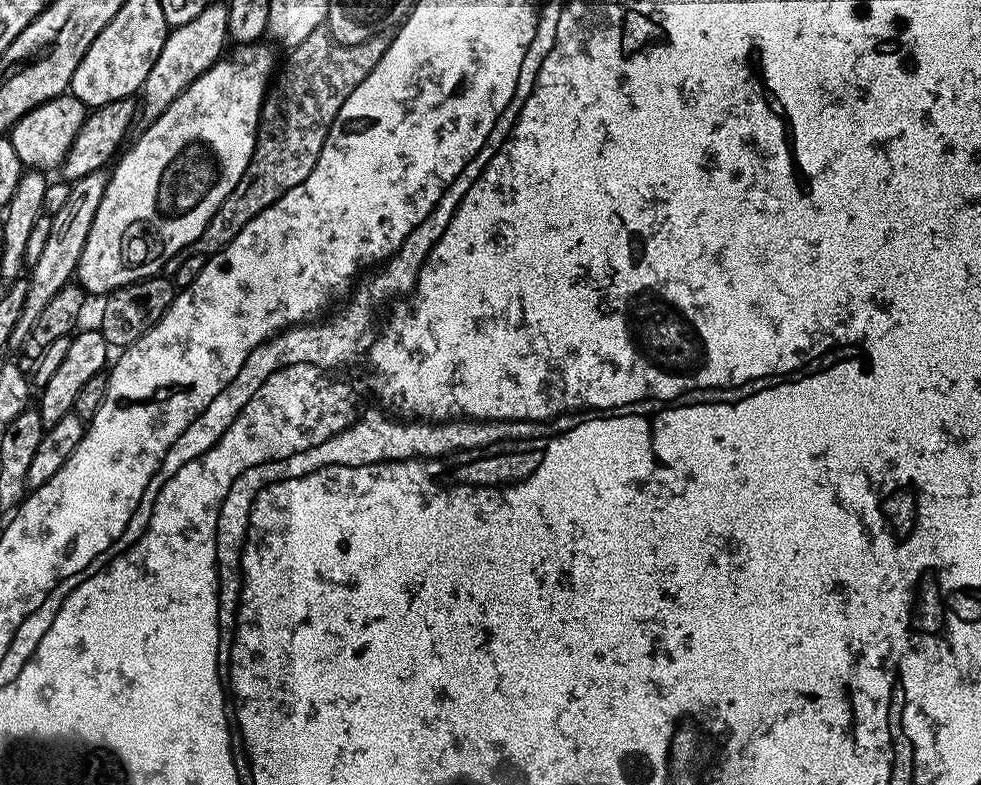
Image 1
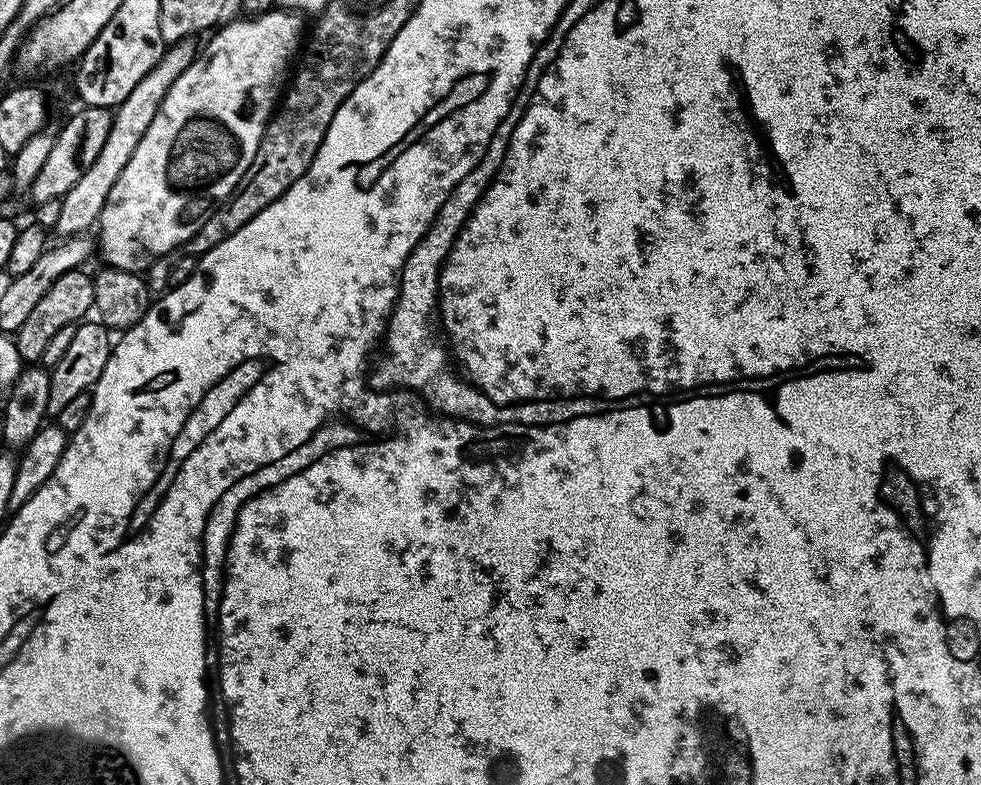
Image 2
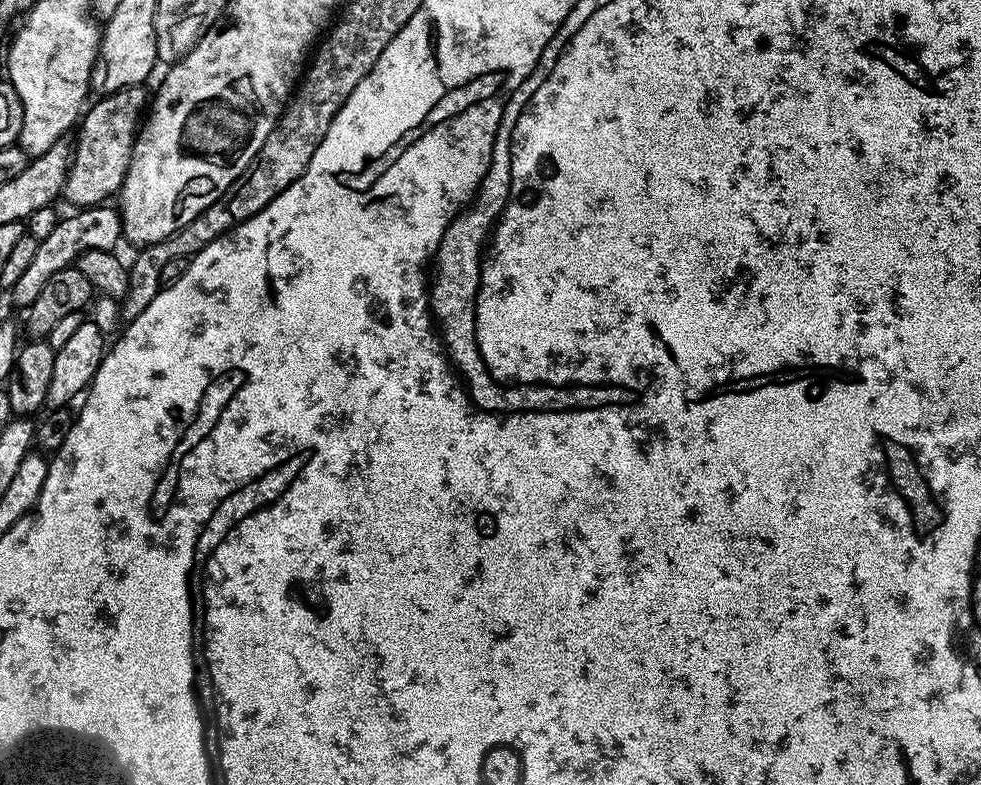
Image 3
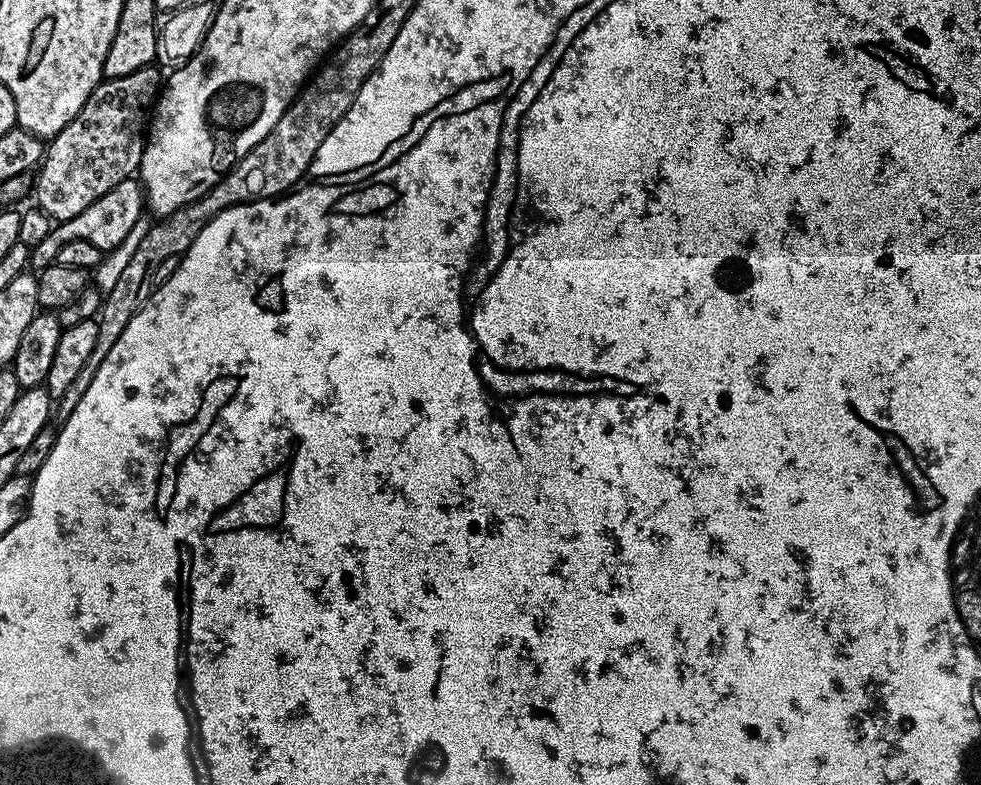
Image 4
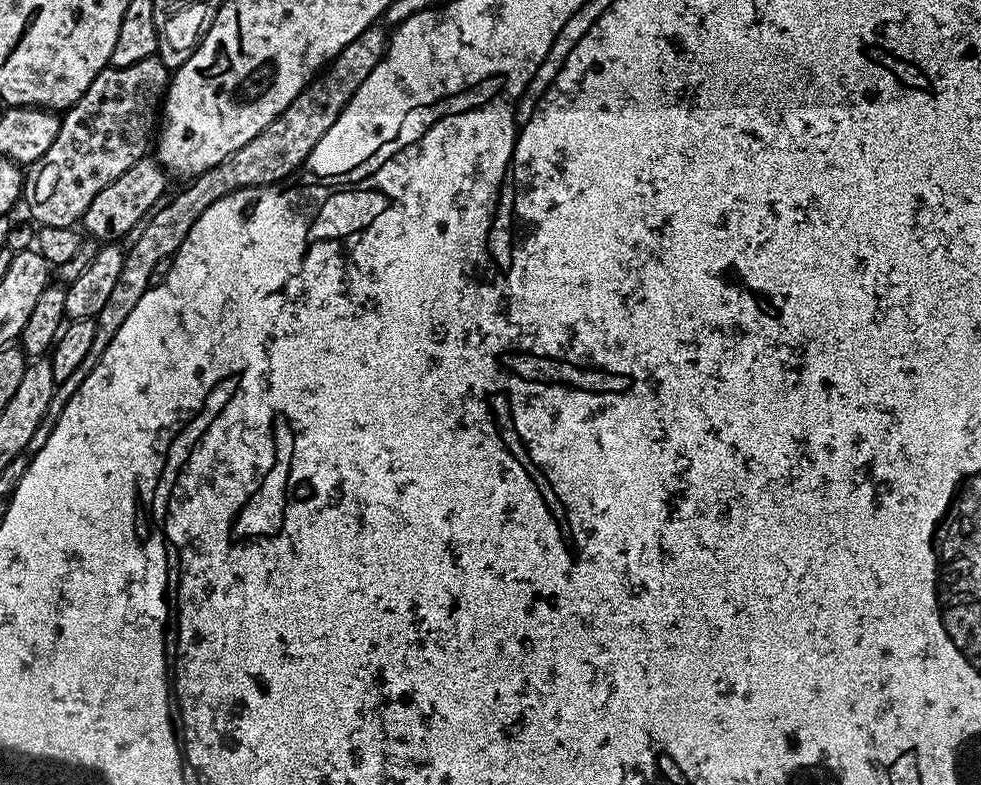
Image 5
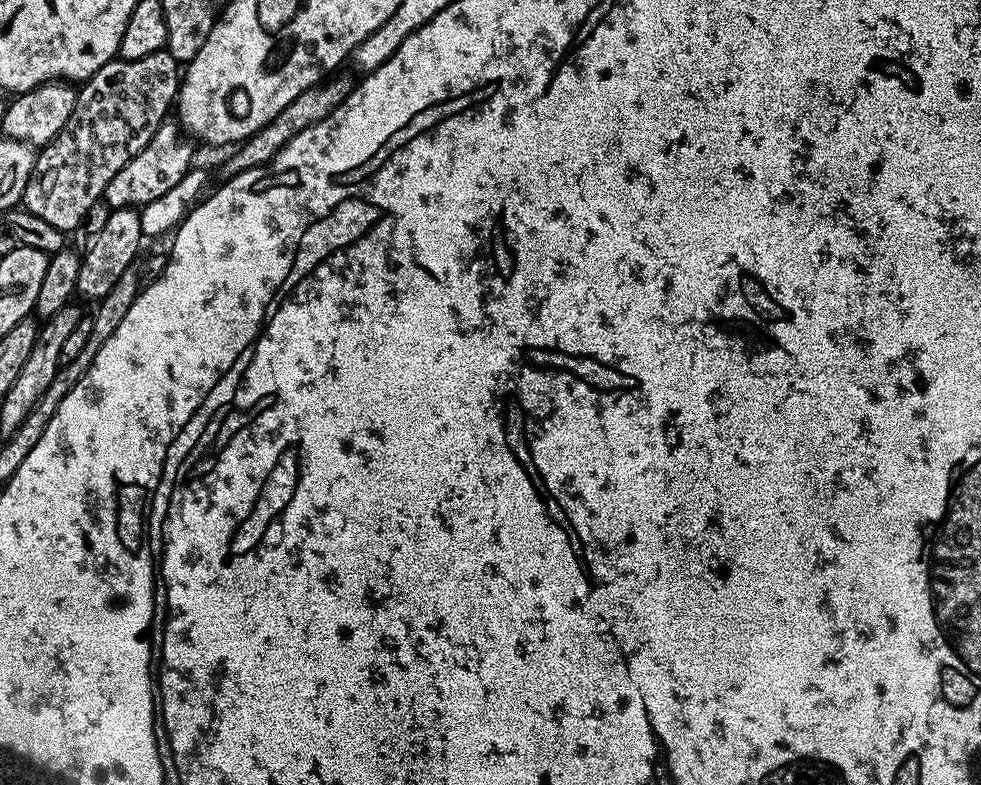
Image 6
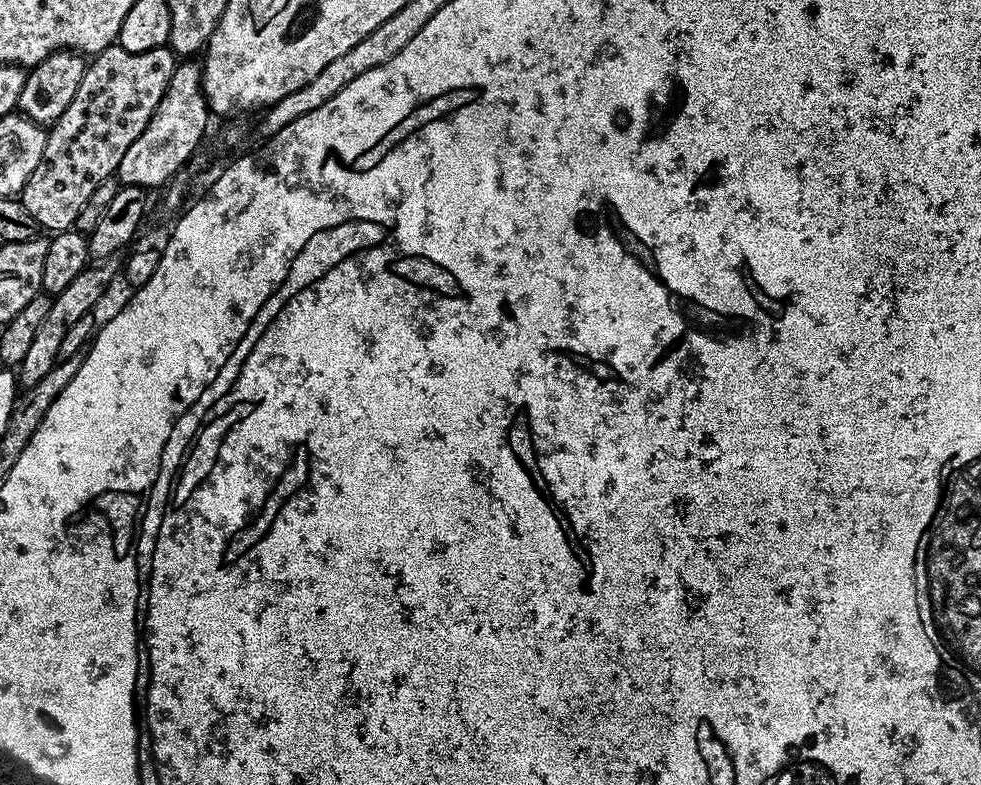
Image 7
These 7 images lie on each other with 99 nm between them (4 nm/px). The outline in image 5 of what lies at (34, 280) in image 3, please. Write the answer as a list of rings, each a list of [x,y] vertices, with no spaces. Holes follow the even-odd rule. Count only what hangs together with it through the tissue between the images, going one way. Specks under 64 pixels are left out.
[[[145,158],[134,162],[122,178],[114,178],[106,190],[102,190],[90,206],[86,206],[82,217],[83,231],[91,239],[97,242],[120,242],[123,236],[135,233],[143,225],[146,217],[161,203],[160,195],[164,192],[164,187],[170,181],[169,173],[160,165],[155,158]]]

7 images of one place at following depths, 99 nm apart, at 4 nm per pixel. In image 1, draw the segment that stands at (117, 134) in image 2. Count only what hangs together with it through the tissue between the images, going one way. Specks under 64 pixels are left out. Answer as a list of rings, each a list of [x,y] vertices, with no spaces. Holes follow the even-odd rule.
[[[214,2],[206,6],[198,18],[190,18],[190,22],[172,28],[162,46],[162,54],[158,54],[154,66],[150,66],[150,74],[146,74],[142,89],[144,101],[141,99],[138,104],[139,123],[153,124],[203,72],[218,63],[222,56],[220,51],[229,40],[228,5],[224,2]],[[101,170],[91,172],[82,178],[71,181],[70,194],[66,203],[57,212],[51,213],[50,235],[46,247],[38,262],[30,265],[30,283],[26,302],[22,306],[22,318],[18,318],[18,326],[14,326],[12,344],[19,346],[31,337],[35,322],[45,310],[50,300],[76,275],[76,267],[82,258],[82,246],[86,246],[86,238],[90,234],[90,226],[94,226],[94,214],[98,214],[98,205],[102,202],[102,194],[106,194],[109,173]]]

